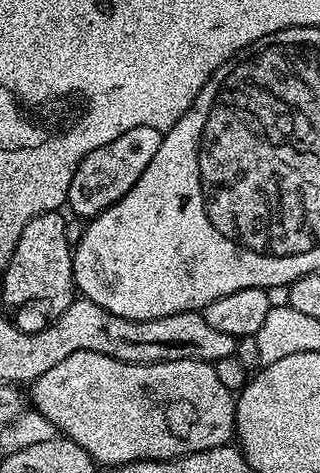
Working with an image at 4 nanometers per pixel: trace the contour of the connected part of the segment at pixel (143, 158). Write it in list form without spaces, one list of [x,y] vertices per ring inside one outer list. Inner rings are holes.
[[[132,127],[132,131],[124,131],[112,143],[104,143],[104,147],[96,147],[96,151],[88,151],[76,167],[76,175],[72,175],[72,187],[68,187],[68,209],[75,218],[89,219],[100,215],[112,203],[116,203],[144,175],[144,167],[152,163],[156,151],[160,151],[160,143],[164,136],[163,130],[156,127]]]

